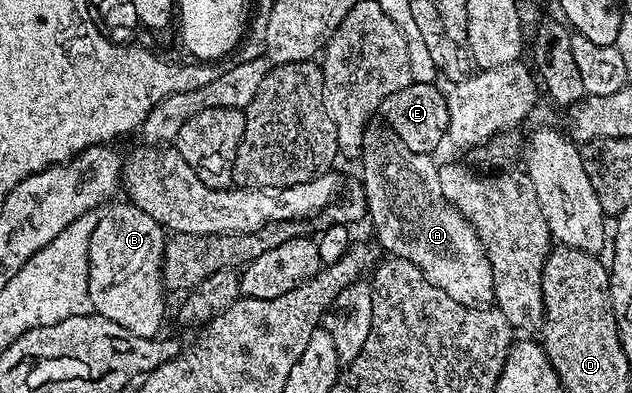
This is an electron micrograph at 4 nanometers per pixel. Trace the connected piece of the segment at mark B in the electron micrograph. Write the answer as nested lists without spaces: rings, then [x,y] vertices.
[[[132,202],[124,203],[106,207],[91,235],[90,300],[96,315],[119,322],[119,326],[131,330],[131,334],[153,338],[160,333],[157,331],[165,320],[166,293],[161,279],[161,258],[165,254],[167,232],[151,214],[139,210]]]

